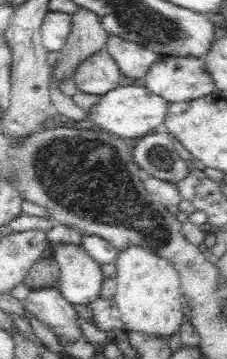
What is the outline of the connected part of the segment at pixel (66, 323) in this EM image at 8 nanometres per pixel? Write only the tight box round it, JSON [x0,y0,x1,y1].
[23,287,84,341]

